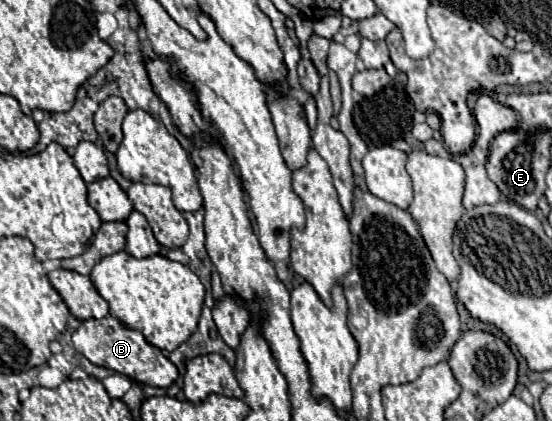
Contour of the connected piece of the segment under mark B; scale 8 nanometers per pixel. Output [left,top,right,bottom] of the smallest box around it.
[72,316,178,388]

